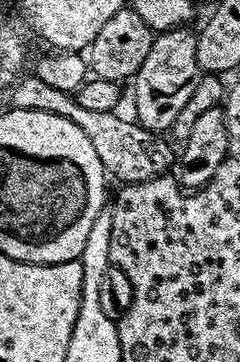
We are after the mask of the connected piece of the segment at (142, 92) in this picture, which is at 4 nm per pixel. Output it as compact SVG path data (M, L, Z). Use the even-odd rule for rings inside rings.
M188 29L159 32L152 40L150 53L146 53L146 61L142 61L142 69L138 69L131 84L137 101L136 122L157 133L171 132L178 113L194 94L194 85L198 85L201 74L196 35Z

